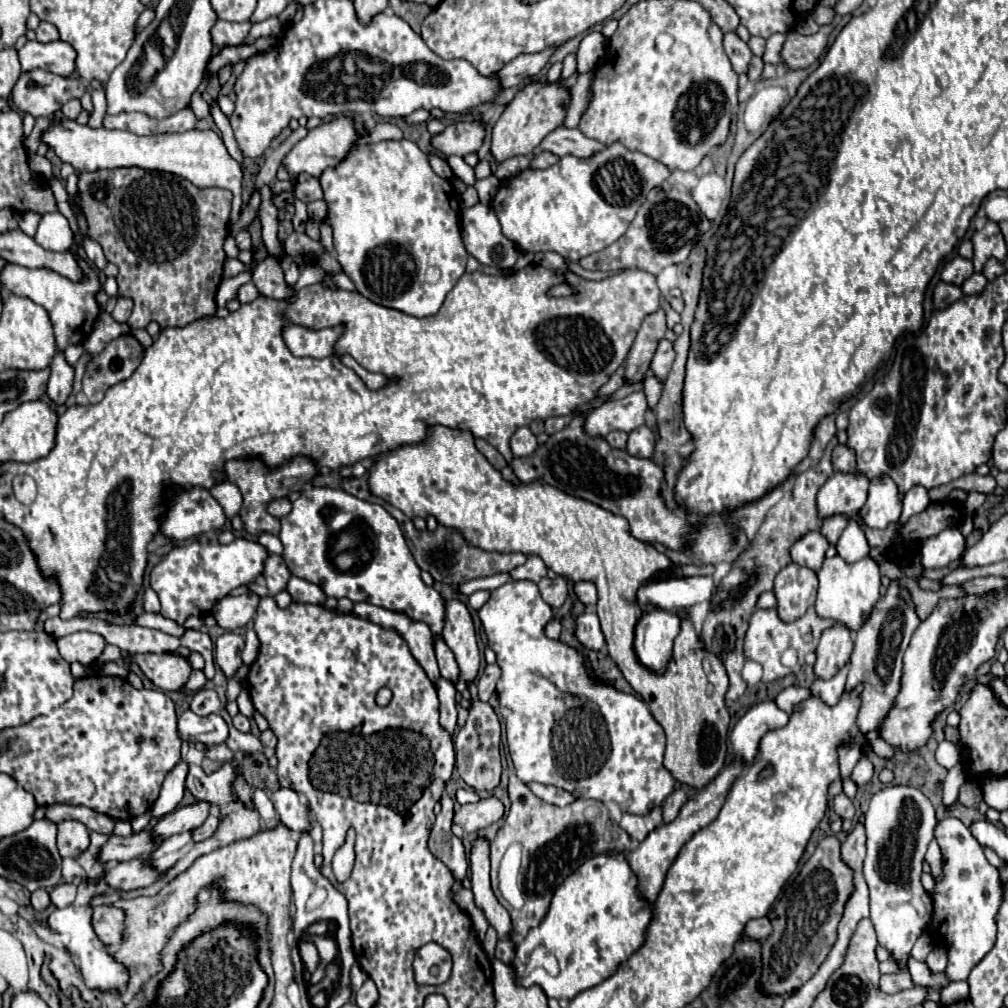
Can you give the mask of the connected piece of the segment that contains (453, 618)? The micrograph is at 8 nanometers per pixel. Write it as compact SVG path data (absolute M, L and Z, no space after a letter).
M450 599L444 605L444 629L442 639L452 649L456 663L460 667L458 692L466 690L466 685L476 681L480 667L480 653L476 645L476 631L466 605L458 599Z

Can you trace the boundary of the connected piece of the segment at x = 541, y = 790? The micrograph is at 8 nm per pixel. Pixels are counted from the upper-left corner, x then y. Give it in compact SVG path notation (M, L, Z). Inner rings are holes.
M530 783L528 787L534 791L534 795L538 795L546 803L552 803L552 805L558 805L558 807L566 807L566 805L576 801L576 797L572 793L558 789L558 787L548 787L548 785L540 785L540 783Z

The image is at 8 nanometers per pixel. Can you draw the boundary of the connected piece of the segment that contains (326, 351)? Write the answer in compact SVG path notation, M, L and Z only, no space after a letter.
M288 325L284 327L284 341L296 357L324 359L334 353L334 343L342 335L342 331L344 331L342 325L320 329L320 331L310 331L298 325Z

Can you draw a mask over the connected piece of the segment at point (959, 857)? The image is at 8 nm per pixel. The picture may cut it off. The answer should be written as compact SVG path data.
M948 817L940 821L936 825L936 839L944 857L944 881L938 883L932 893L934 919L928 927L928 933L934 945L948 951L948 979L960 981L970 975L972 967L984 959L996 941L996 911L1004 901L1004 885L998 869L992 867L984 857L980 843L976 843L970 829L958 819Z

